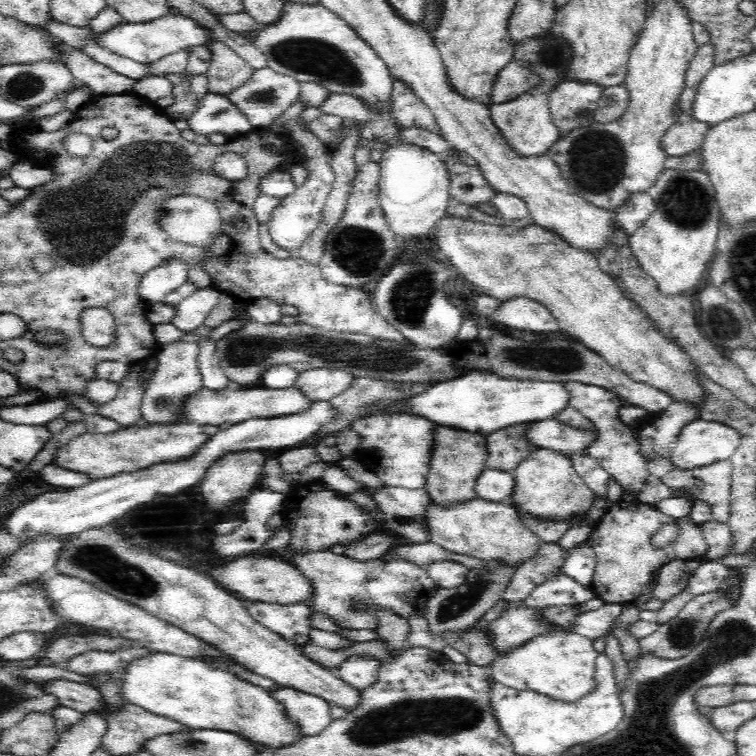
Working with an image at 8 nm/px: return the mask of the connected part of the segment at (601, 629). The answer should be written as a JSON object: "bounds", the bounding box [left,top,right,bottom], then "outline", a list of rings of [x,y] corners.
{"bounds":[575,603,622,641],"outline":[[[604,603],[598,609],[588,610],[578,618],[575,634],[586,636],[592,641],[605,637],[621,612],[622,606],[620,604],[610,603]]]}

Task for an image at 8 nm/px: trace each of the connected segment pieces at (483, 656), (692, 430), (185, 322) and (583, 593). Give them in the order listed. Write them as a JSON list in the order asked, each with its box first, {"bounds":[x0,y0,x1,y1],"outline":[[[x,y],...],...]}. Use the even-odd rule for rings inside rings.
[{"bounds":[444,628,495,667],"outline":[[[470,628],[464,633],[447,635],[444,640],[448,641],[450,646],[464,653],[470,664],[491,667],[494,663],[495,657],[493,651],[489,649],[486,630]],[[458,636],[461,636],[462,640]]]},{"bounds":[672,419,742,469],"outline":[[[701,419],[684,428],[672,462],[683,469],[712,466],[731,460],[742,444],[742,433],[736,428]]]},{"bounds":[171,287,220,331],"outline":[[[207,287],[180,301],[175,306],[171,322],[182,331],[192,331],[204,326],[208,316],[218,306],[220,293],[219,290]]]},{"bounds":[519,574,596,608],"outline":[[[564,574],[538,586],[528,597],[519,600],[519,606],[529,608],[549,604],[584,605],[596,597],[596,591],[588,590],[588,586]]]}]

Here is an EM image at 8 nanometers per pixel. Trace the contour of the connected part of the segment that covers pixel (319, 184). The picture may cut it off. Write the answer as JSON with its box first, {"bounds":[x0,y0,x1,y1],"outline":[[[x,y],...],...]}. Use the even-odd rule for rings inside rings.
{"bounds":[269,120,335,257],"outline":[[[292,120],[286,126],[287,134],[296,137],[302,141],[305,147],[305,154],[302,156],[302,165],[306,170],[306,178],[302,184],[298,185],[296,192],[289,197],[283,198],[273,210],[269,220],[269,231],[272,242],[292,257],[297,256],[304,241],[310,236],[313,230],[316,230],[323,208],[328,202],[329,194],[332,192],[335,181],[335,172],[328,161],[326,150],[320,147],[320,142],[312,138],[312,135],[305,130],[306,125]]]}

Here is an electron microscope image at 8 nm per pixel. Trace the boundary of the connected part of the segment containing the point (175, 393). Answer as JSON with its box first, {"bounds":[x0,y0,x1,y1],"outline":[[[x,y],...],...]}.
{"bounds":[141,340,203,424],"outline":[[[178,340],[158,347],[150,369],[148,388],[141,404],[141,416],[150,424],[176,423],[172,414],[175,414],[183,398],[203,386],[203,379],[197,363],[198,353],[196,342]]]}

